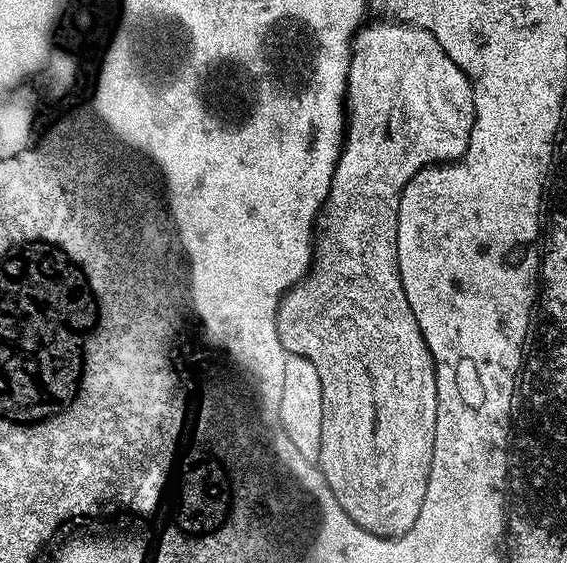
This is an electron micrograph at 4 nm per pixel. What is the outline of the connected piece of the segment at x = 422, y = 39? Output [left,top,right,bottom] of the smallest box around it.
[275,20,475,540]

